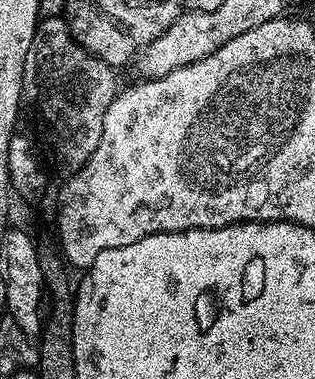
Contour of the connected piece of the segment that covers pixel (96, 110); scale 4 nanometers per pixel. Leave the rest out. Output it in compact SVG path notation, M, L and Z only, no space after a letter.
M42 17L37 23L37 31L31 40L31 48L25 57L25 80L23 98L33 105L37 118L41 121L41 138L57 165L61 176L74 174L99 148L99 136L103 136L103 116L111 104L111 100L119 92L114 67L108 66L102 58L96 58L87 48L83 48L74 40L64 17Z

